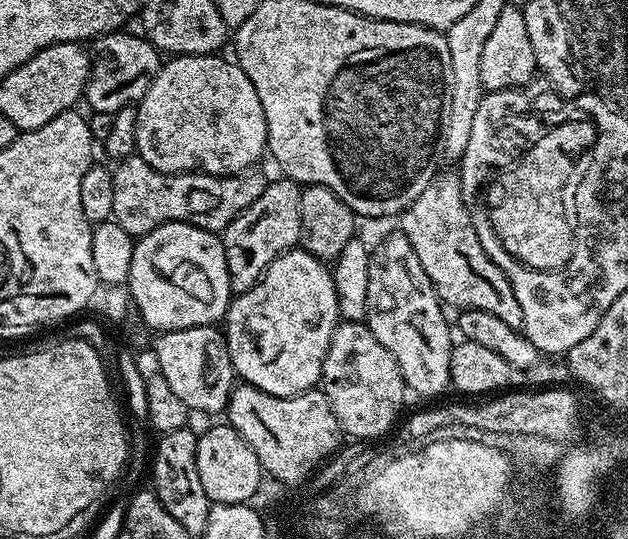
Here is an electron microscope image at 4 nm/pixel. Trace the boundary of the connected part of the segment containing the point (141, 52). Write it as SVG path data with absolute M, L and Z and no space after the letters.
M126 32L103 33L93 38L92 68L84 94L85 104L90 104L93 112L116 114L129 105L137 106L164 64L159 49L145 36Z

